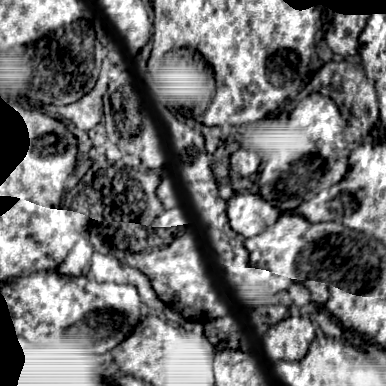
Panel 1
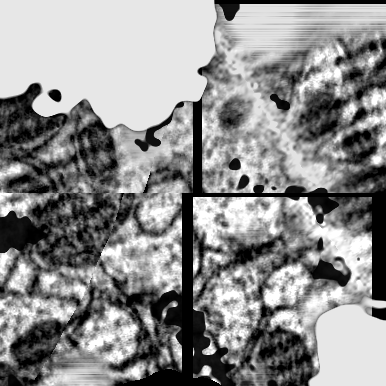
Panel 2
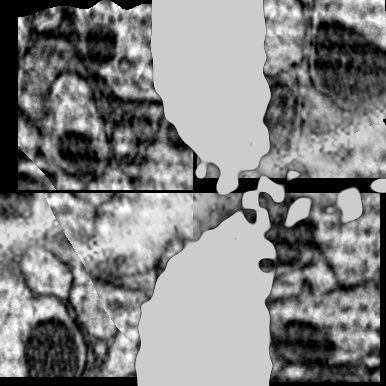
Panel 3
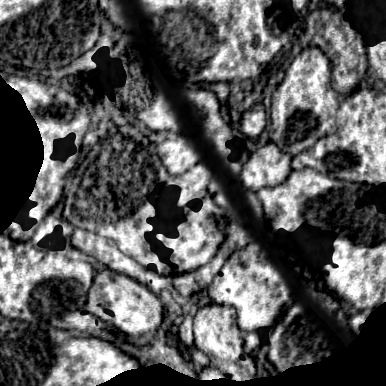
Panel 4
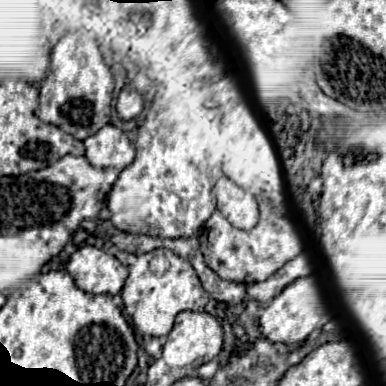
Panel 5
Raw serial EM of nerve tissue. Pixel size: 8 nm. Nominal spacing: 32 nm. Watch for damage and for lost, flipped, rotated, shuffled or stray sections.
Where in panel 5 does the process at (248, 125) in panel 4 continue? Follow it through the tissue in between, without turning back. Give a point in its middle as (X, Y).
(129, 106)

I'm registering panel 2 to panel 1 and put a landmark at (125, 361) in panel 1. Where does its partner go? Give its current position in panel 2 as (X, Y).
(85, 348)

